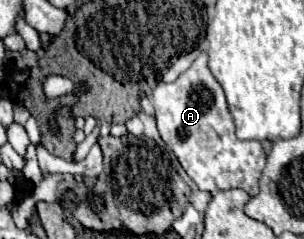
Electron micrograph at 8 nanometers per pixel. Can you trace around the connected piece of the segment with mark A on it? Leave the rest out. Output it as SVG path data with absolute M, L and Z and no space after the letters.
M202 53L176 81L158 83L154 89L154 109L164 143L172 147L180 165L198 189L208 193L244 189L252 197L258 193L258 179L266 165L266 153L260 143L242 141L234 135L224 91L208 69L206 53Z

